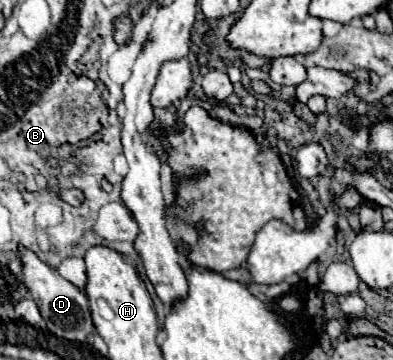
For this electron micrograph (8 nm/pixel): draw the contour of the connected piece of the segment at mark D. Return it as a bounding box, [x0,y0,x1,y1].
[17,246,95,342]

